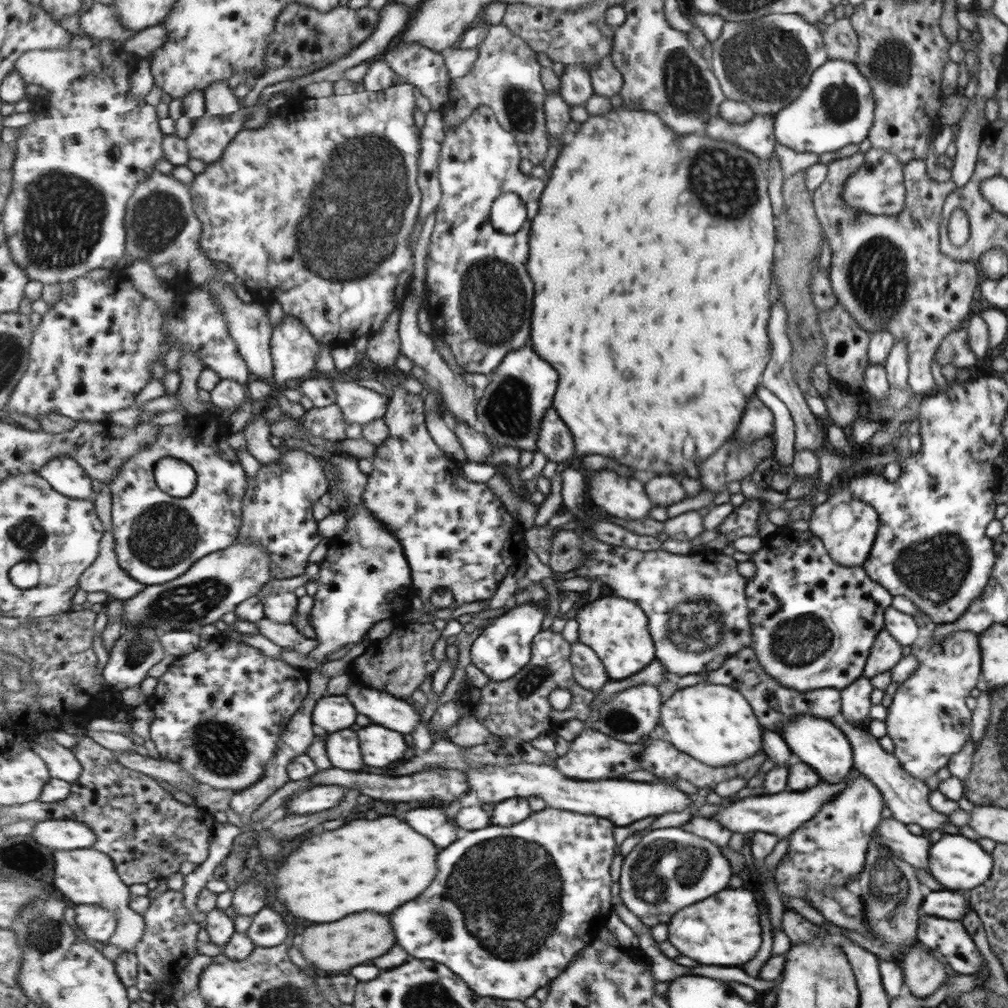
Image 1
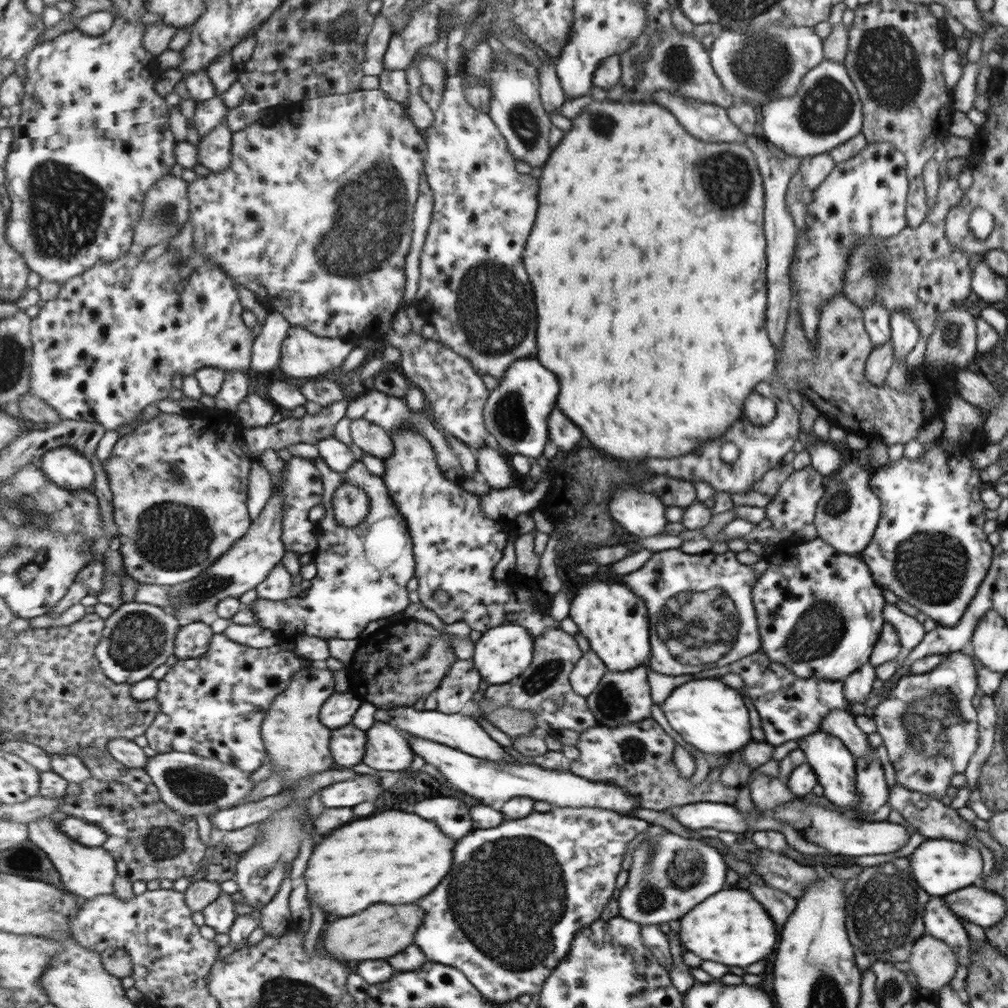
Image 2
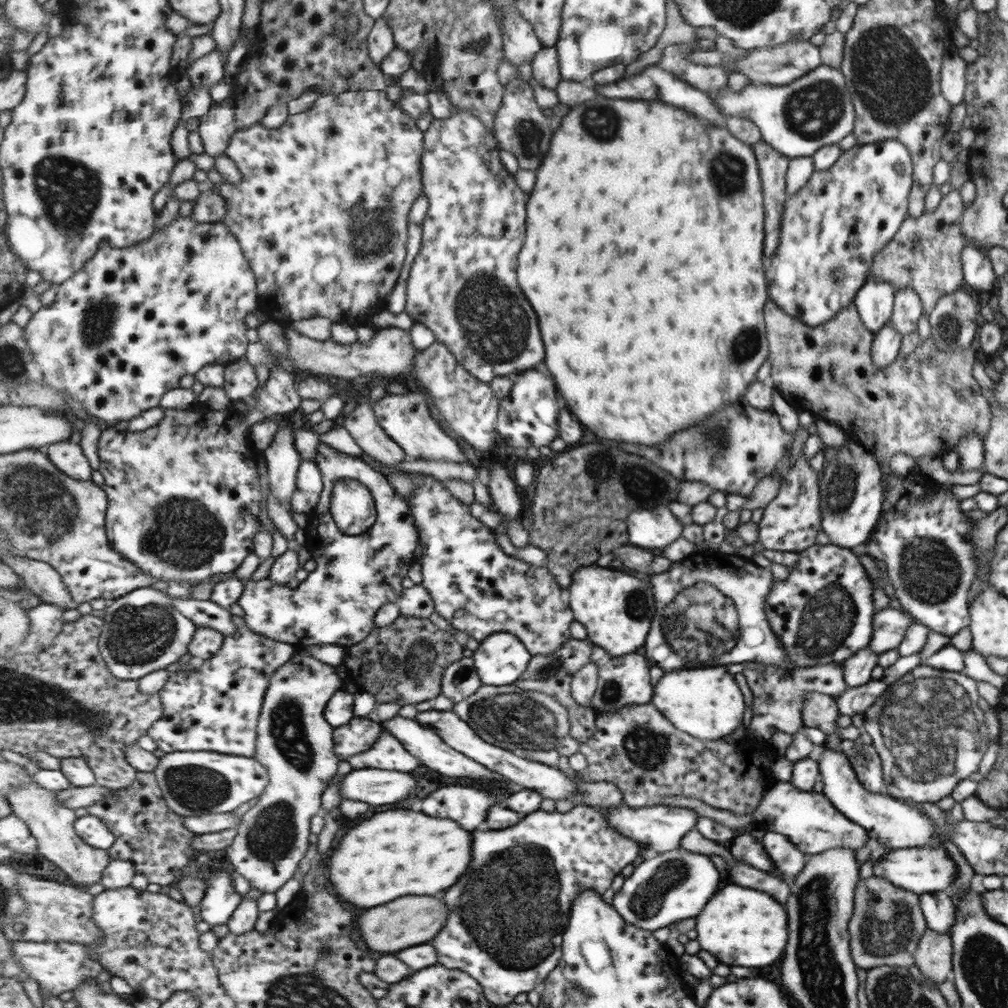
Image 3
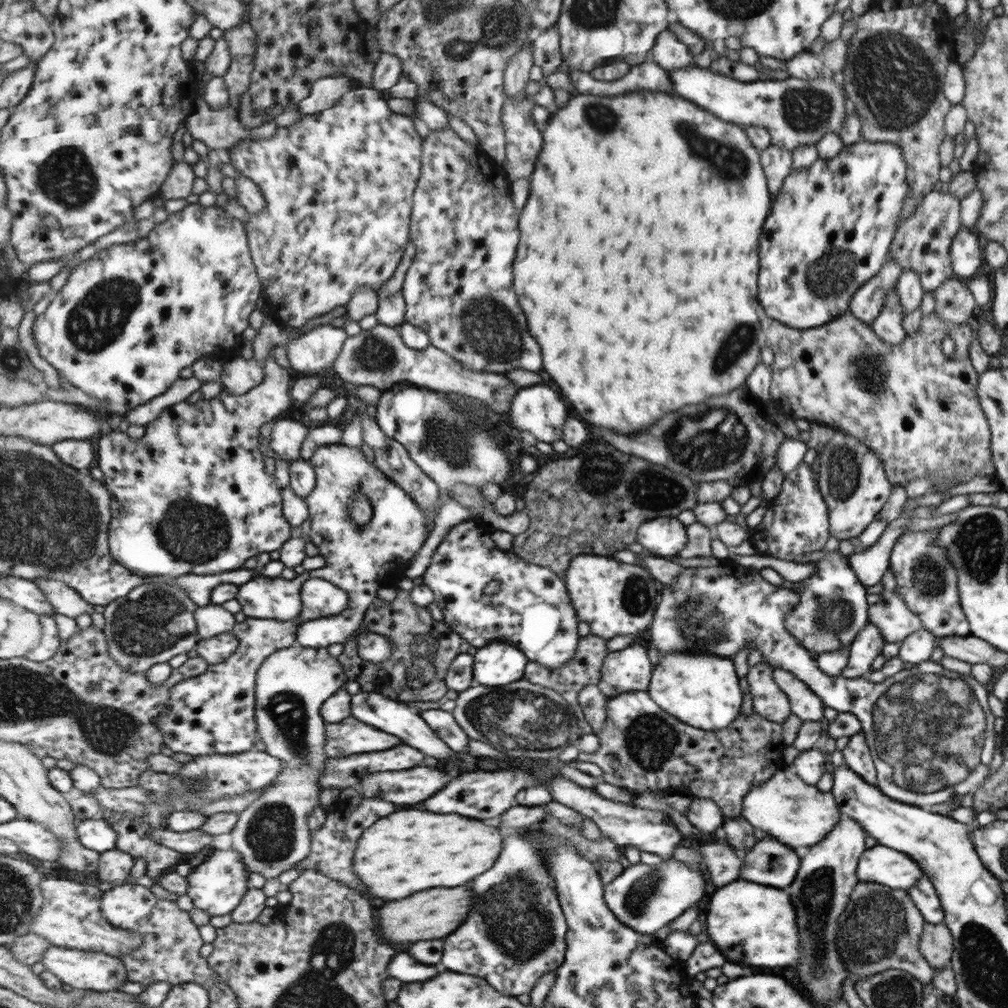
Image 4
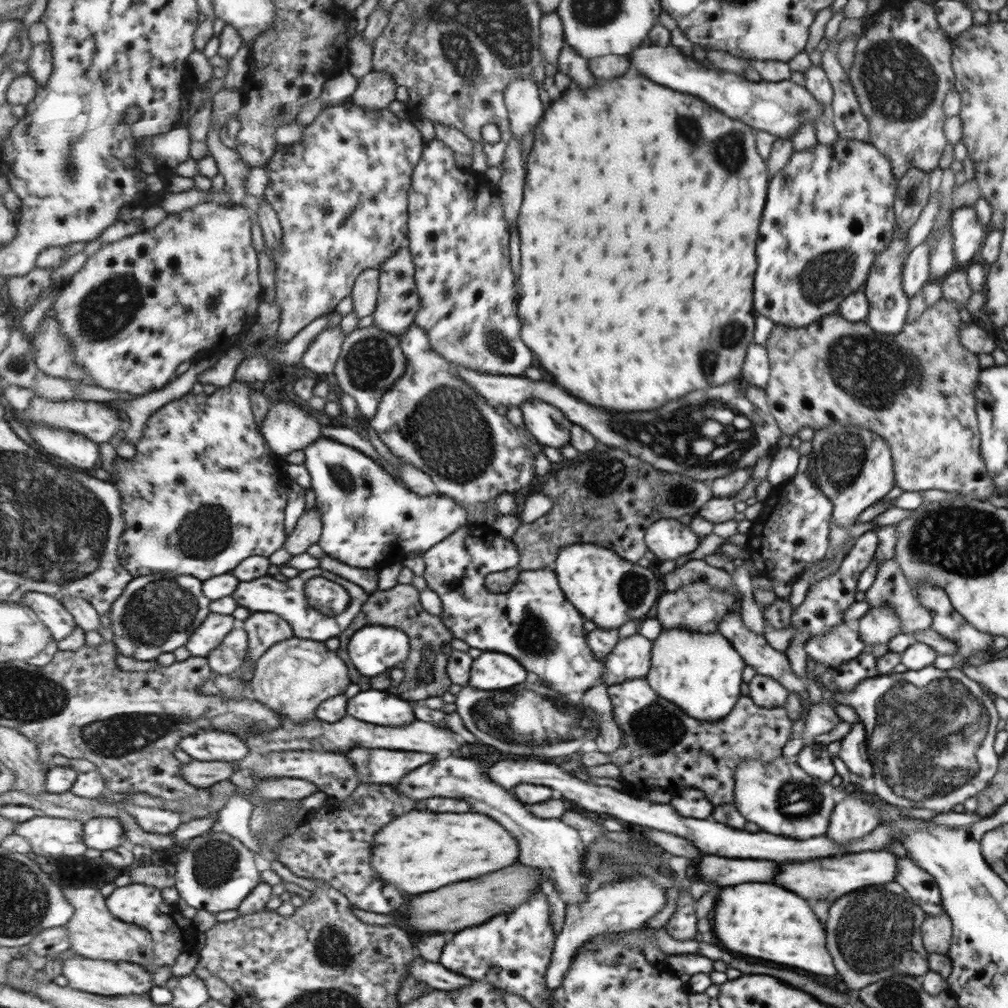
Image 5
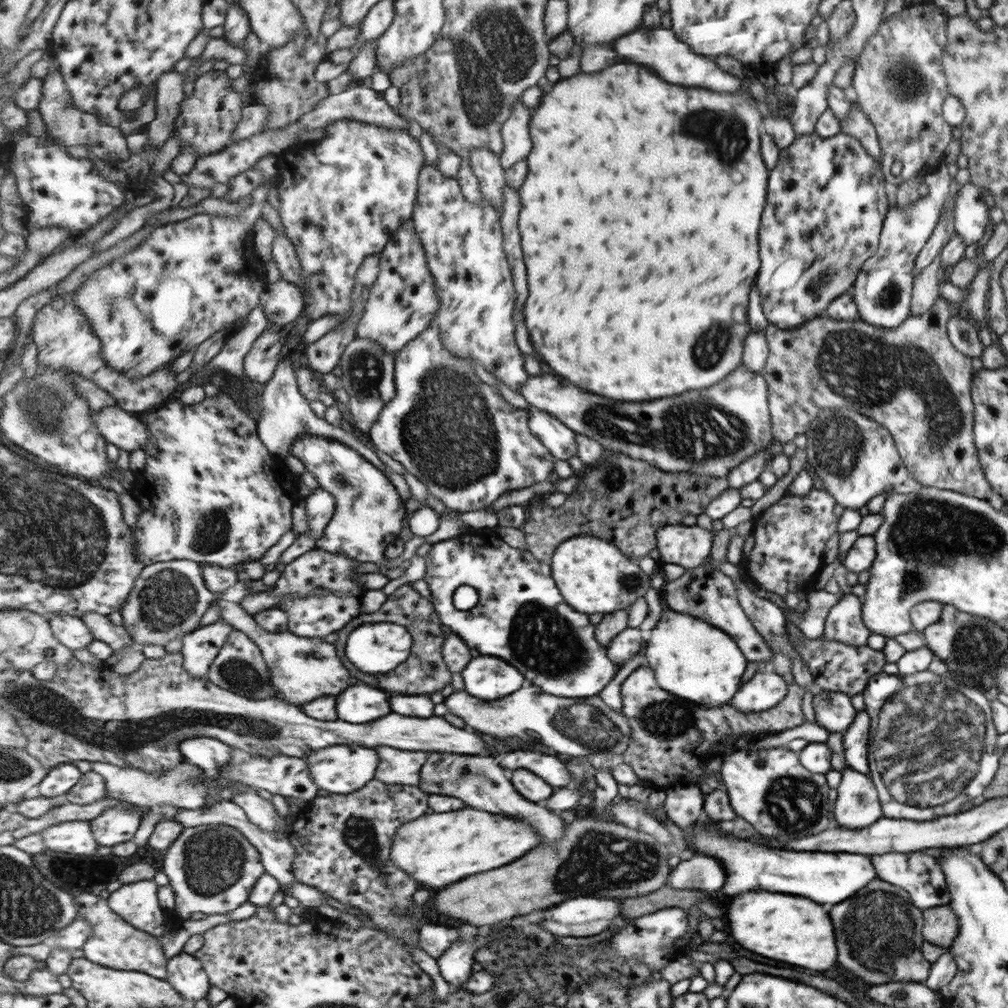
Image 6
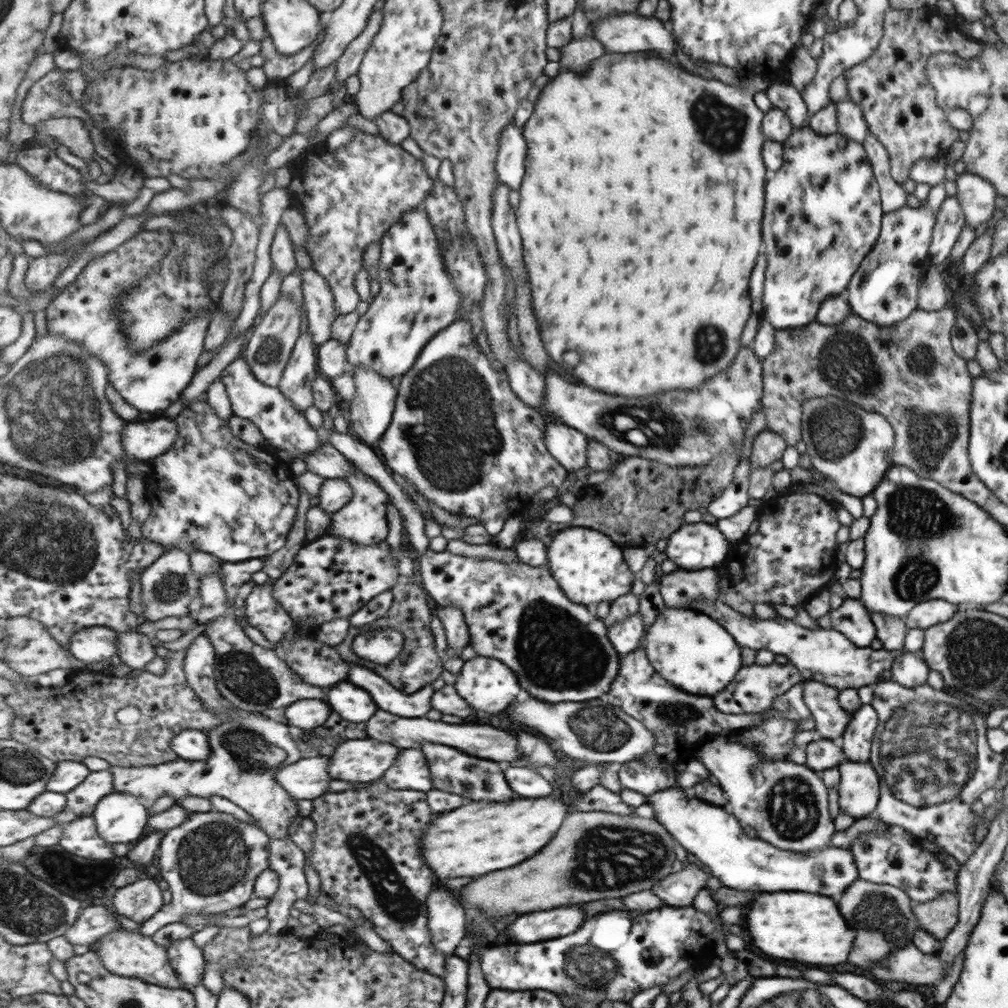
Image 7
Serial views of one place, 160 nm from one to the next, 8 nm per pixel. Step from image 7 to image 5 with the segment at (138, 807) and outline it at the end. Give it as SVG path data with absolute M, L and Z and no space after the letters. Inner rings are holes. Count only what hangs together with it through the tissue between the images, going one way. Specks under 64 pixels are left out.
M95 817L84 823L87 846L101 852L128 844L126 829L118 818Z

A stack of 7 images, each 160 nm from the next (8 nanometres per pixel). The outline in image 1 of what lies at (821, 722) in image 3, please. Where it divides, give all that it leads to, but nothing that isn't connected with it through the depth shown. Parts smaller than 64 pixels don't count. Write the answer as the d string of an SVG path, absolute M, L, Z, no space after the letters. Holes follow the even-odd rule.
M840 713L830 718L830 721L846 734L847 740L854 748L854 765L867 781L874 782L879 792L882 793L883 800L886 800L887 808L890 810L892 817L903 824L917 824L923 830L939 831L943 834L943 824L949 823L946 815L937 812L930 807L929 797L930 791L924 782L917 780L917 778L910 776L910 774L902 767L900 762L892 754L884 752L878 740L873 738L866 730L851 725Z

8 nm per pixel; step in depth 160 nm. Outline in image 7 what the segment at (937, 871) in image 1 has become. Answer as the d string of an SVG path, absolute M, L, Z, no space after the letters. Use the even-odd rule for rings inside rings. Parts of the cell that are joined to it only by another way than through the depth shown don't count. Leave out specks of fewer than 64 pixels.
M677 786L649 795L646 803L654 810L655 820L663 824L687 853L709 868L721 887L749 892L797 890L833 896L859 879L854 856L848 849L825 847L817 852L783 852L761 839L747 837L728 809L707 804Z

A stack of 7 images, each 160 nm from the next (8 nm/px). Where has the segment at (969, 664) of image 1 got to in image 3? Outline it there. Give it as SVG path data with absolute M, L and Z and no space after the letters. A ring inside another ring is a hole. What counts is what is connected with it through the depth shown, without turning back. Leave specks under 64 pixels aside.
M920 664L907 675L898 678L884 696L877 697L865 709L862 713L862 729L871 737L875 752L881 756L883 782L891 798L909 799L914 803L935 803L950 796L956 783L977 771L989 741L985 716L977 700L979 695L972 678L962 672L940 671Z

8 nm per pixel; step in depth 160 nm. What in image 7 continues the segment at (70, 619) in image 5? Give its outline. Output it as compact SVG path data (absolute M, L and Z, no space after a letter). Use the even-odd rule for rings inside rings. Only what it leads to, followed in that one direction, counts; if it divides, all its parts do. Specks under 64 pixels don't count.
M108 626L76 630L70 638L70 651L86 664L108 662L118 655L118 633Z

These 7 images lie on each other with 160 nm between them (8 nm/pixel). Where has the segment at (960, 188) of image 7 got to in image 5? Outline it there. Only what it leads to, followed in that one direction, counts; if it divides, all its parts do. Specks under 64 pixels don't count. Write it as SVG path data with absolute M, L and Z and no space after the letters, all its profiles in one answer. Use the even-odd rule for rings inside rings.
M972 207L954 209L950 218L956 268L967 268L985 238L985 230Z

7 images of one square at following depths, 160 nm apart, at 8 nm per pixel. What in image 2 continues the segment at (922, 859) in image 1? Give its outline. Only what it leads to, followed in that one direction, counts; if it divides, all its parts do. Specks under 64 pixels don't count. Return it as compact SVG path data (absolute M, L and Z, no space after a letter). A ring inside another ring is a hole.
M802 797L792 798L771 810L777 820L790 824L798 835L813 846L821 847L833 855L859 857L893 853L907 844L908 835L905 827L887 820L863 822L845 819L838 811L827 810L802 801Z

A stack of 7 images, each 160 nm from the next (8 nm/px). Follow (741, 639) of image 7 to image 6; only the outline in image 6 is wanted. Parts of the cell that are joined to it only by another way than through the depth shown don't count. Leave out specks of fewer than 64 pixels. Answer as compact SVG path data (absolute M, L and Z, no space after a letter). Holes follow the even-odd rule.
M786 633L786 637L798 652L810 675L821 683L821 690L843 692L850 697L853 694L859 694L865 688L868 678L881 672L881 668L886 663L881 650L873 650L866 644L859 648L853 648L841 644L838 640L823 640L822 635L820 635L817 638L804 636L803 646L799 646L788 633Z

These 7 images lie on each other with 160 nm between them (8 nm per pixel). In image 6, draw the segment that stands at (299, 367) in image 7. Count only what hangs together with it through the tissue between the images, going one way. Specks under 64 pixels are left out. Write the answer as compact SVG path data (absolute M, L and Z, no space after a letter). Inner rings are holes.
M282 361L275 372L274 379L269 383L262 385L262 401L264 409L259 419L259 436L266 447L276 455L283 455L285 458L291 455L292 444L304 434L316 434L317 436L328 437L337 440L347 446L357 450L363 458L373 462L385 476L388 476L389 467L384 465L372 449L366 447L356 439L351 433L342 430L340 427L321 419L309 406L310 400L303 396L300 391L299 379L297 379L296 362Z

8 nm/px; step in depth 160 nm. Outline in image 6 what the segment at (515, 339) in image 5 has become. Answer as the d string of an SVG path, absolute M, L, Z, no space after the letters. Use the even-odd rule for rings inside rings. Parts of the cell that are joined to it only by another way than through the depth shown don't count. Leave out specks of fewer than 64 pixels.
M438 161L428 164L420 172L418 199L415 203L412 219L415 223L414 229L419 234L421 243L423 243L425 251L427 251L427 265L431 268L431 275L435 278L435 288L437 293L439 293L439 299L441 299L441 308L439 308L439 312L435 315L433 324L434 326L439 327L443 346L451 352L451 354L454 354L454 356L458 356L459 358L473 359L475 363L480 363L483 366L483 369L493 374L495 378L498 378L511 389L518 390L518 388L523 387L531 377L527 374L527 370L525 370L525 355L521 352L521 348L517 346L517 340L515 340L513 313L516 306L518 290L514 283L514 274L511 271L505 248L504 233L502 232L500 217L500 212L495 208L495 205L492 205L487 199L483 198L480 201L469 200L462 191L462 184L459 182L459 179L444 175Z

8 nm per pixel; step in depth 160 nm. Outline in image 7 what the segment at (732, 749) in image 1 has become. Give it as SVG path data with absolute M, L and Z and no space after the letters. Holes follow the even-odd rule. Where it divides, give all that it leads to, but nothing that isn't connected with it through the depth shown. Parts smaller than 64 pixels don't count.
M664 608L644 636L644 652L649 663L683 692L713 698L732 682L743 667L741 646L714 618L697 610Z

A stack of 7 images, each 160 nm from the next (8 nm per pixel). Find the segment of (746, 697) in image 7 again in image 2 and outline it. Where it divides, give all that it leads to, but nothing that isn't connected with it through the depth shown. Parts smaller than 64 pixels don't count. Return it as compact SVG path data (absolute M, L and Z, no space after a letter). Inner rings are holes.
M761 651L752 652L738 661L728 664L729 673L740 676L742 692L755 707L763 730L765 743L779 746L790 740L814 733L819 721L834 708L845 709L841 680L821 678L797 678L791 671L777 662L765 660Z

